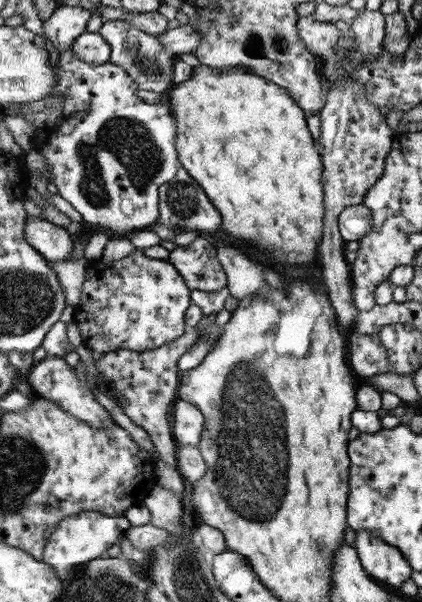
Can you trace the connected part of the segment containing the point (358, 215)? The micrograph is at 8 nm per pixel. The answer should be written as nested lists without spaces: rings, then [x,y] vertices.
[[[364,204],[349,206],[338,216],[338,227],[345,243],[359,241],[371,231],[371,211]]]

